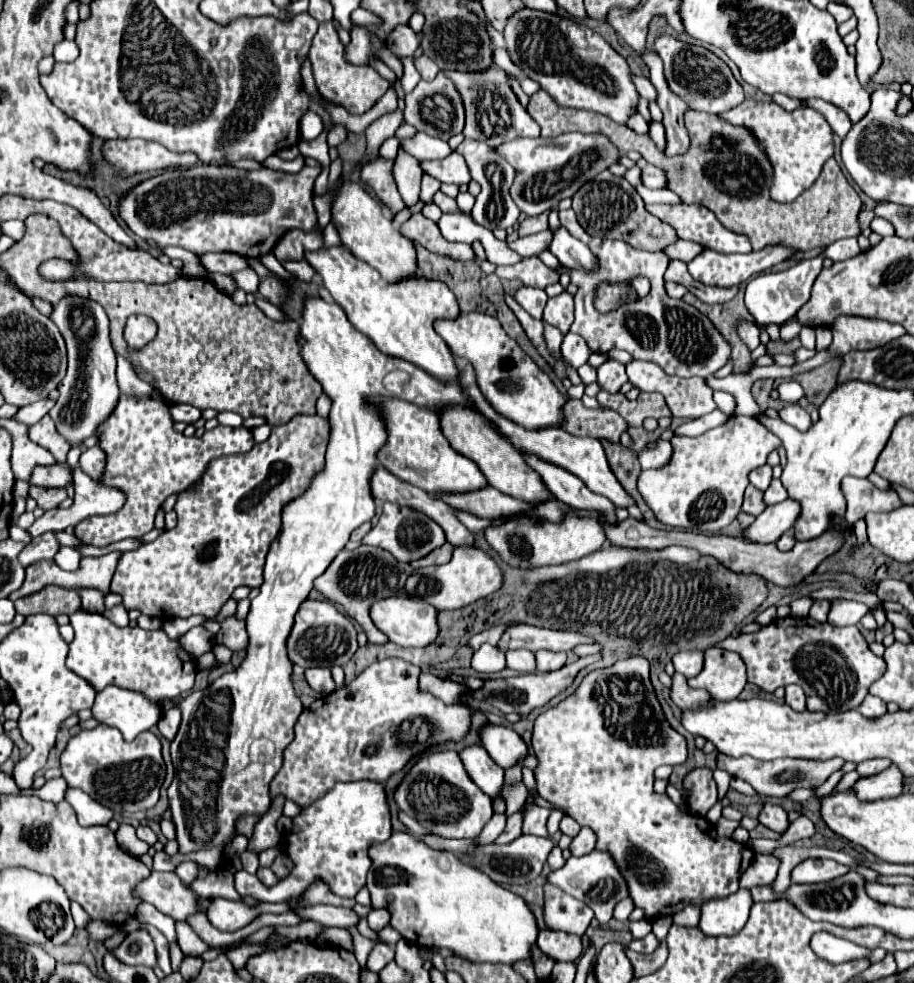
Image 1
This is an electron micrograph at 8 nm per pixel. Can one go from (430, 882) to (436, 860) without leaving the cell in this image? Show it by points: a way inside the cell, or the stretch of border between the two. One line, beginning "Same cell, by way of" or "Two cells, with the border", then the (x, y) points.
Same cell, by way of (431, 871)

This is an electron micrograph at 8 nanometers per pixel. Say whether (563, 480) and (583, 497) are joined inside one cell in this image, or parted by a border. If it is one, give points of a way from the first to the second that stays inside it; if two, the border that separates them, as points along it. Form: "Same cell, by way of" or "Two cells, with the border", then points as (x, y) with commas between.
Same cell, by way of (573, 493)

